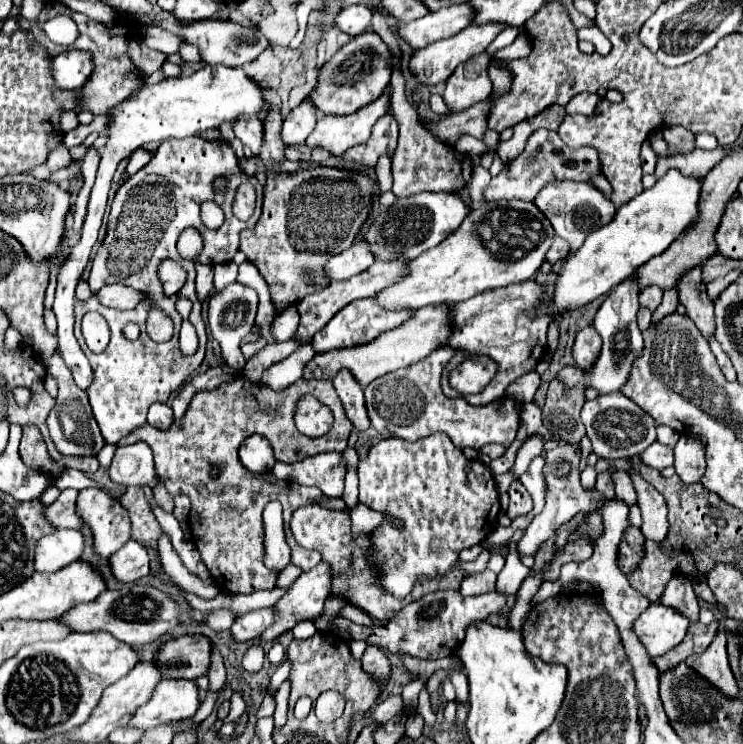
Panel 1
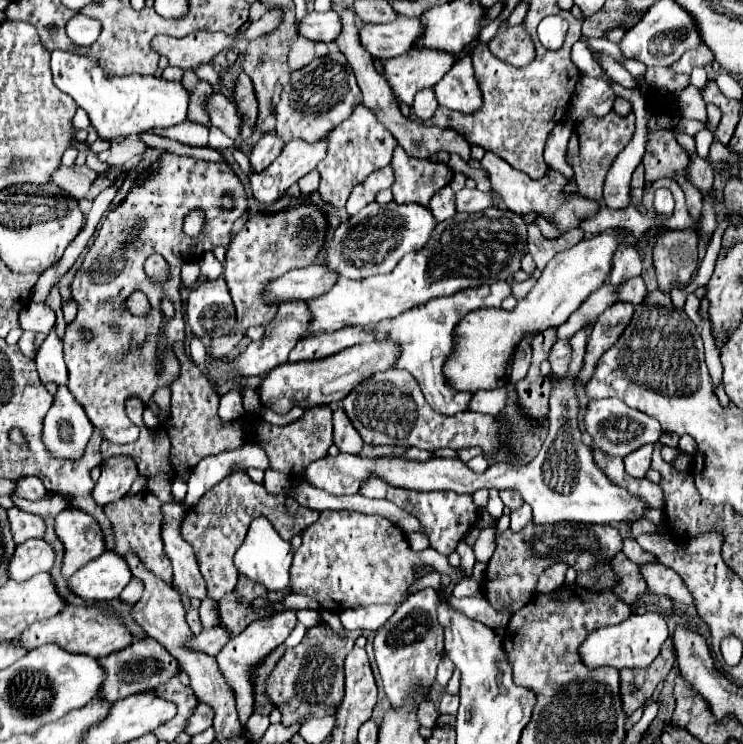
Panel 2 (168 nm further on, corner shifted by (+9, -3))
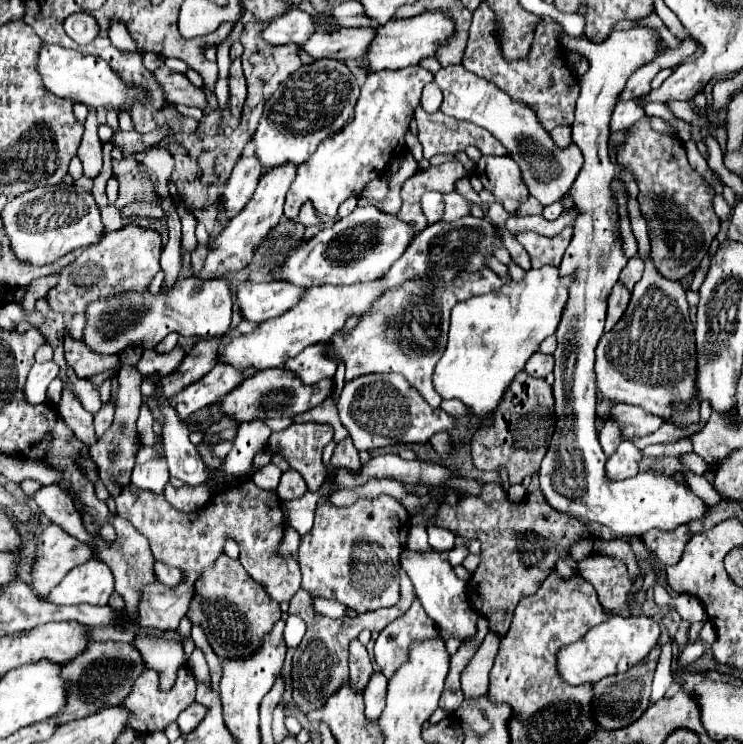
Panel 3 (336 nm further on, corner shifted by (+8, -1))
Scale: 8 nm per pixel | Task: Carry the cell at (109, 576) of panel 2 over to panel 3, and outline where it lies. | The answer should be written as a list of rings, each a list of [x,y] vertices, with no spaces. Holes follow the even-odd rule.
[[[91,558],[89,562],[73,568],[59,586],[47,596],[55,604],[91,604],[105,606],[115,592],[115,578],[105,562]]]

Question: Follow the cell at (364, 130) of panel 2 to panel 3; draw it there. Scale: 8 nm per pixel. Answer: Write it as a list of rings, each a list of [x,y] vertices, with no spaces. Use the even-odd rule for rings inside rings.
[[[421,66],[371,72],[361,86],[353,122],[343,126],[337,134],[325,138],[309,162],[299,166],[299,172],[287,192],[285,216],[297,220],[301,204],[311,200],[317,214],[335,218],[341,202],[345,202],[349,196],[359,198],[367,182],[383,176],[389,162],[401,156],[405,150],[405,132],[415,108],[419,106],[421,90],[429,82],[433,82],[433,72]]]

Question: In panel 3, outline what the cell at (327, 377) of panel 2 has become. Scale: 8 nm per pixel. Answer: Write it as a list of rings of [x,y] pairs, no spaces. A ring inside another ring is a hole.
[[[285,368],[259,370],[257,374],[253,374],[245,382],[241,382],[241,386],[237,386],[237,390],[227,394],[223,398],[223,402],[219,402],[219,406],[213,406],[213,418],[219,420],[223,414],[233,414],[239,422],[263,420],[263,418],[281,418],[281,416],[289,418],[289,416],[297,416],[297,414],[311,410],[313,406],[325,402],[333,394],[333,390],[335,390],[333,378],[325,378],[317,384],[307,386],[291,370],[285,370]]]

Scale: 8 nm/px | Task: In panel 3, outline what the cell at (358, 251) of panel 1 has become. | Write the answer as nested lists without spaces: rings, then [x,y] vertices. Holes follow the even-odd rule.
[[[241,282],[235,286],[239,308],[243,312],[243,318],[253,322],[265,322],[271,318],[277,318],[277,314],[287,312],[305,290],[301,286],[289,286],[289,282]]]

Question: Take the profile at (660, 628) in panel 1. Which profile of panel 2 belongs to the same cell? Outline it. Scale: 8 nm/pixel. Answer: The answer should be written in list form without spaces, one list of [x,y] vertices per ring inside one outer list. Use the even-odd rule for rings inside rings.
[[[646,612],[642,616],[632,614],[622,624],[594,630],[580,644],[580,660],[590,670],[600,668],[600,666],[612,666],[616,670],[646,668],[660,654],[660,646],[666,642],[666,638],[668,638],[668,626],[666,626],[666,620],[658,612]]]

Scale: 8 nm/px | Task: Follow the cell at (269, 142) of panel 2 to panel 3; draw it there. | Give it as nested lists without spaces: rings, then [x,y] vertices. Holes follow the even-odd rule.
[[[243,156],[237,162],[237,166],[233,168],[233,174],[229,176],[229,180],[223,188],[223,200],[225,200],[229,218],[239,214],[241,208],[249,202],[249,198],[253,196],[253,192],[257,188],[261,174],[263,174],[263,170],[255,156],[247,156],[247,158]]]

